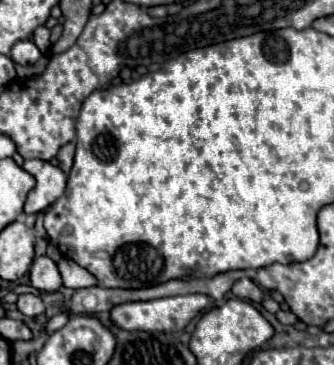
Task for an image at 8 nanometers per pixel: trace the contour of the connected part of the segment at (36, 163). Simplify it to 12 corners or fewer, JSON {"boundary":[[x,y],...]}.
{"boundary":[[42,159],[24,161],[36,179],[26,215],[44,211],[64,195],[66,173]]}

